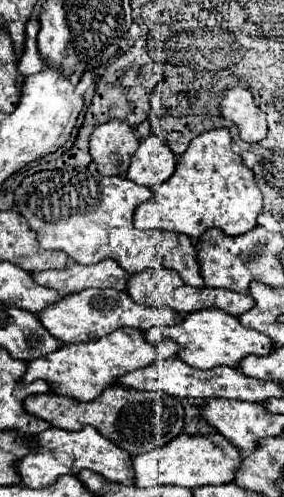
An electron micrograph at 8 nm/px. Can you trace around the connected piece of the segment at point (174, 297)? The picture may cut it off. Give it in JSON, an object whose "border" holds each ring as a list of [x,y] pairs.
{"border":[[[146,268],[142,272],[130,274],[128,276],[128,284],[126,284],[126,292],[128,296],[136,302],[136,304],[146,304],[146,306],[154,306],[154,308],[172,308],[180,314],[188,314],[188,312],[196,312],[202,308],[220,308],[232,316],[240,316],[244,312],[248,312],[254,306],[254,298],[250,294],[236,294],[232,290],[222,290],[222,288],[192,288],[188,284],[182,282],[182,278],[178,276],[178,272],[168,270],[168,268]]]}

